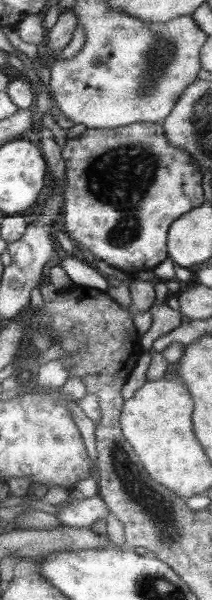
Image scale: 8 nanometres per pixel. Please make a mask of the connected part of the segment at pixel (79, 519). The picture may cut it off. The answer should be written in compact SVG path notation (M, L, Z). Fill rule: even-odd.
M97 495L87 499L68 497L56 507L59 507L56 515L59 522L72 529L92 529L97 521L105 520L108 509L103 499Z

